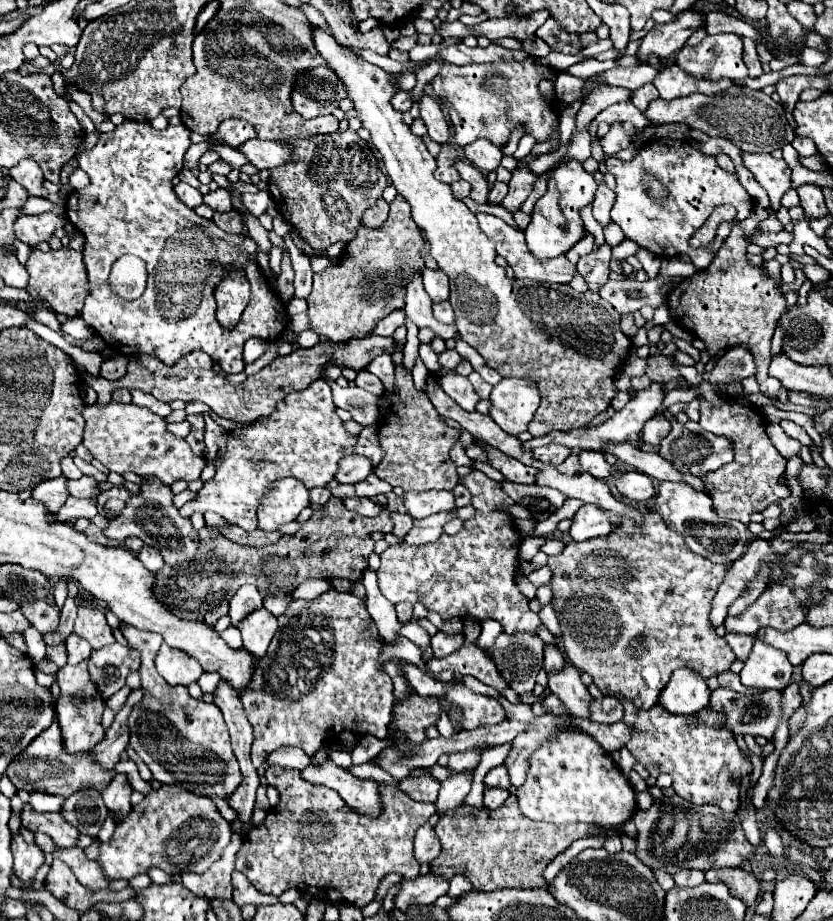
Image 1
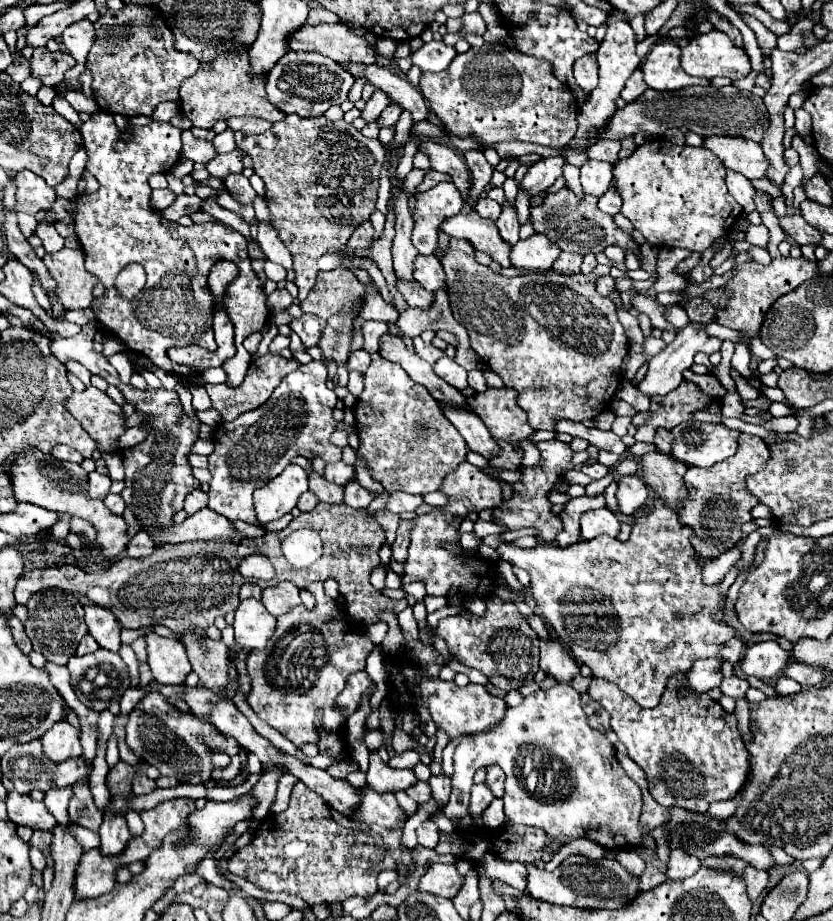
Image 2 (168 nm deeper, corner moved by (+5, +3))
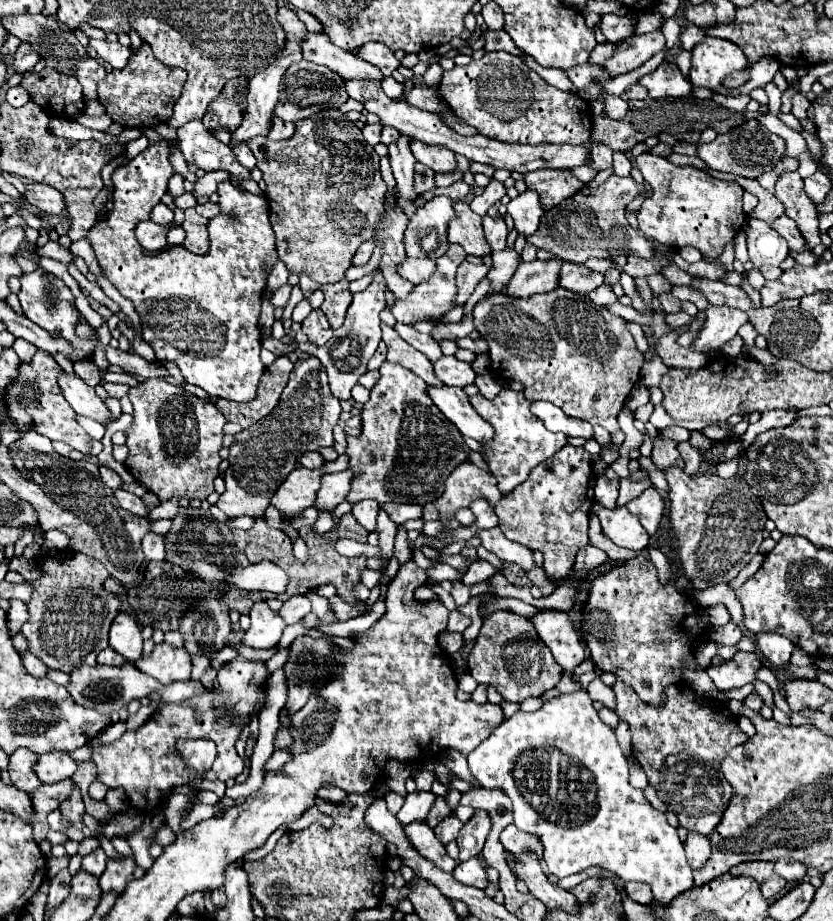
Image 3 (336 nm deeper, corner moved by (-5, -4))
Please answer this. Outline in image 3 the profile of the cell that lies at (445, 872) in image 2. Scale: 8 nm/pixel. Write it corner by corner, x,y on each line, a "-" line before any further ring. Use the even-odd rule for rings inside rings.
471,858
467,862
457,864
453,874
455,874
455,880
459,880
459,882
463,882
467,886
475,886
475,888
481,888
481,890
485,890
489,886
487,872
483,870
483,866
481,866
481,862
477,858

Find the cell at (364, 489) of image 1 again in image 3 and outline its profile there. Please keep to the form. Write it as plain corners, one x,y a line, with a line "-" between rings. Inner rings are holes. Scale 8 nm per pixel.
363,500
363,502
357,502
351,510
351,514
355,516
355,520
367,530
367,532
373,532
375,530
375,524
377,524
377,512
379,512
379,504
375,500

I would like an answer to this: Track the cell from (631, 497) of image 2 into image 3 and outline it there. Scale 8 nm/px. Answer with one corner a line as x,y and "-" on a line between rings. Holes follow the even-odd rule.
649,488
645,490
639,498
631,500
627,504
627,508
631,510
631,514
635,514
639,520
641,520
641,526
649,532
649,534
655,534
657,528
659,528
659,522
663,518
663,508
665,508
665,502
661,498
661,494
655,490
655,488

